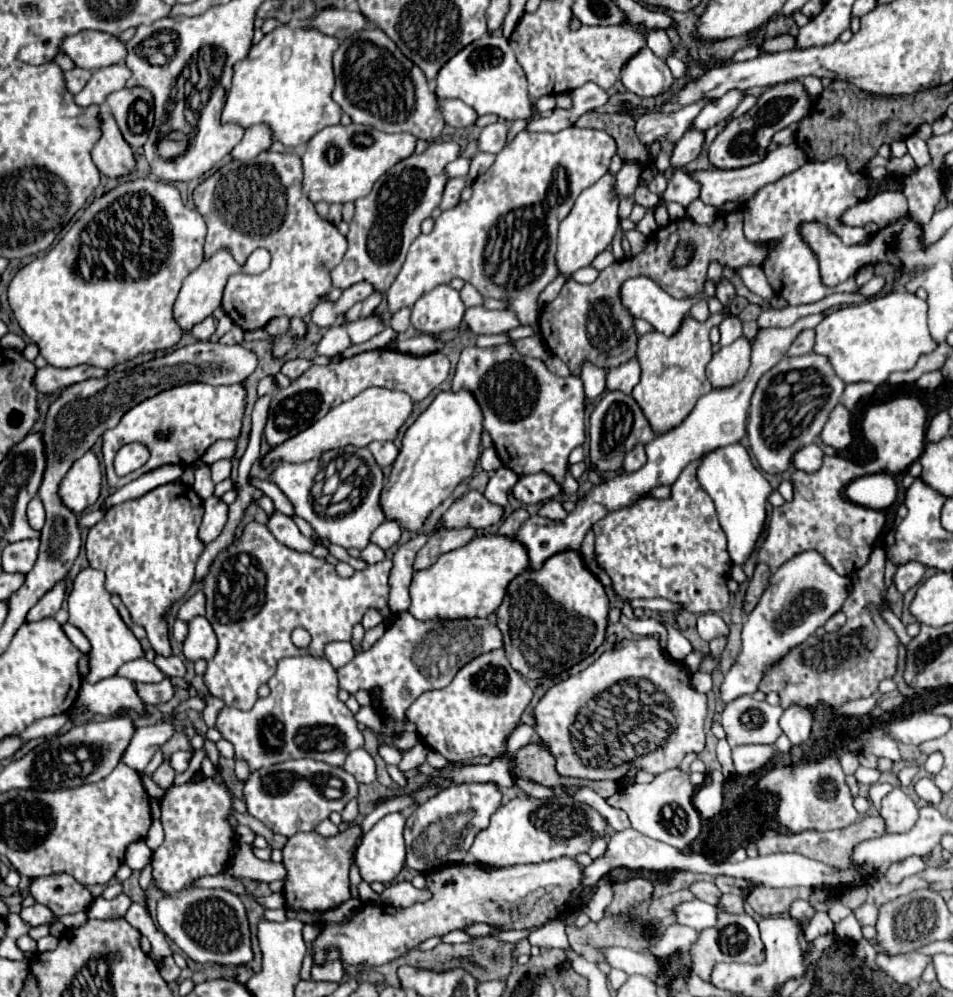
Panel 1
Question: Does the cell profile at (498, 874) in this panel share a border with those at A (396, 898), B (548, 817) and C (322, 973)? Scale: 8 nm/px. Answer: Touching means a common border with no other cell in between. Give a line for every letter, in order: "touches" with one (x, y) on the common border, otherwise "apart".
A: touches (412, 904)
B: touches (523, 863)
C: touches (338, 954)

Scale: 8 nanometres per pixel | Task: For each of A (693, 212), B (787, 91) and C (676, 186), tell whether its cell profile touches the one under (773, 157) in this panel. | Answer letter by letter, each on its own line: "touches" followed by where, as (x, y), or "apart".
A: touches (707, 204)
B: touches (742, 166)
C: touches (699, 185)

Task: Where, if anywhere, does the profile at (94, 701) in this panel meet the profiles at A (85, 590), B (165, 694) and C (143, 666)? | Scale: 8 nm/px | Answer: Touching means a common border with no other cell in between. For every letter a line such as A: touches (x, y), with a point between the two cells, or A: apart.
A: touches (100, 680)
B: touches (138, 694)
C: touches (126, 677)

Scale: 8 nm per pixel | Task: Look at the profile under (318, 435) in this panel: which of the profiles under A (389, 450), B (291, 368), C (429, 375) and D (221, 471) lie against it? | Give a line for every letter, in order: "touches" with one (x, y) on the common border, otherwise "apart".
A: touches (379, 440)
B: apart
C: touches (345, 401)
D: apart

